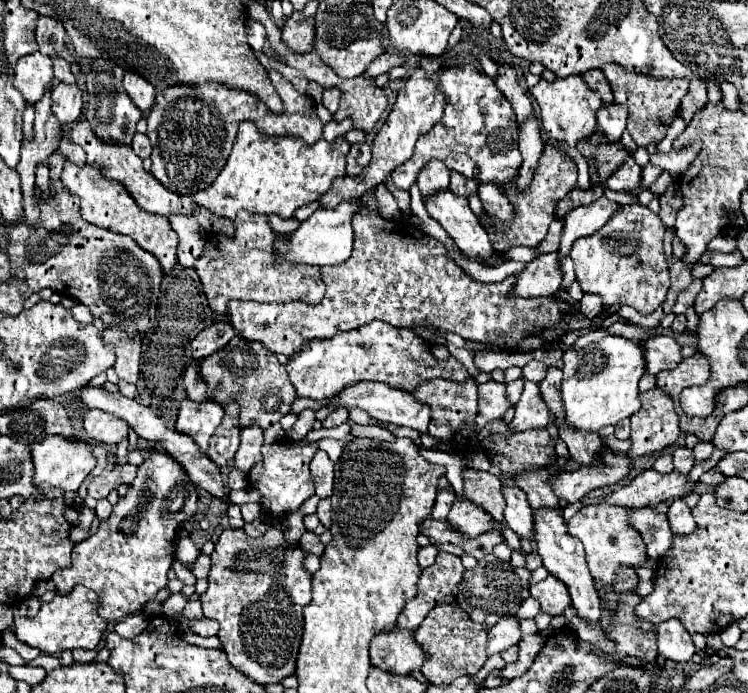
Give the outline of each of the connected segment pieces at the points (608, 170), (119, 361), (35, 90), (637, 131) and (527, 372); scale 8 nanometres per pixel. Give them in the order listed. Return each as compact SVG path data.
M582 140L582 142L576 144L576 148L578 148L584 156L588 156L588 158L594 160L602 182L606 182L608 176L610 176L614 170L618 170L618 168L626 162L628 156L632 156L632 154L622 146L622 142L596 146L596 144L590 144L590 142Z
M108 328L102 338L114 346L116 350L116 364L114 370L120 380L136 384L138 380L138 364L140 364L140 336L126 336L126 332L118 328Z
M32 52L18 60L14 70L14 88L20 90L28 104L34 104L44 96L52 78L52 60L40 52Z
M606 64L604 74L612 86L614 102L626 104L630 110L628 116L628 130L638 146L648 146L650 142L660 142L666 136L668 126L674 122L674 118L680 114L680 100L688 92L688 80L686 78L674 78L674 80L658 80L652 76L642 76L638 72L630 72L618 64Z
M532 360L532 362L528 362L524 368L522 368L522 376L526 378L526 380L530 380L530 382L536 382L536 384L540 384L544 378L546 378L546 364L544 362L538 362L538 360Z

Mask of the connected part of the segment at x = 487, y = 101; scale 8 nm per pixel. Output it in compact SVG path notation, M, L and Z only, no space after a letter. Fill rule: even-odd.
M466 64L442 72L440 90L448 98L444 116L430 132L418 138L414 156L392 172L394 184L408 190L416 182L416 174L432 158L442 160L450 170L456 170L466 178L474 178L476 182L496 184L514 178L522 164L518 150L518 120L514 120L514 110L502 92L498 92L494 80L476 66Z

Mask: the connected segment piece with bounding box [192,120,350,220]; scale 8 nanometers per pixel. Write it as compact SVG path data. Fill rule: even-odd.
M246 120L240 124L232 154L218 178L204 190L192 194L192 200L212 214L230 220L236 218L238 210L276 214L288 220L300 206L318 200L330 188L334 178L346 176L348 150L350 144L344 136L338 136L334 142L318 140L318 144L308 146L300 138L270 138L262 134L252 120Z

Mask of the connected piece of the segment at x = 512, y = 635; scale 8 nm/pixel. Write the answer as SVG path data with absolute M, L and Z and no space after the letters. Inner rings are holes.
M516 616L502 618L490 628L488 634L488 656L494 652L502 652L520 642L520 622Z

